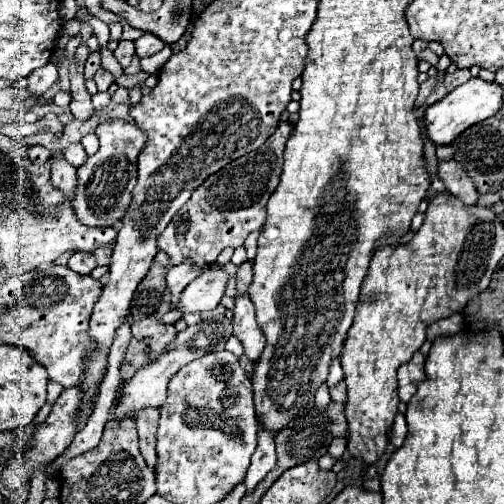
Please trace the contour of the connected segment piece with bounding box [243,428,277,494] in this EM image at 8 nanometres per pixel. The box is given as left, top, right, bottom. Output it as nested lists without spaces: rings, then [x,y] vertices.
[[[259,428],[259,442],[257,442],[257,450],[255,456],[251,456],[251,466],[247,470],[245,476],[245,494],[251,494],[255,490],[255,486],[265,478],[265,474],[275,466],[277,462],[277,454],[275,454],[275,438],[271,436],[271,432],[267,432],[265,428]]]

